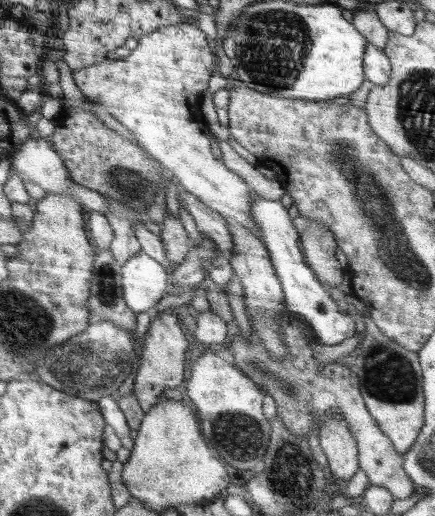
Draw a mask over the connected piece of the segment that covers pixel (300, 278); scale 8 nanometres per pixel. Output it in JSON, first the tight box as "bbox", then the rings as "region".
{"bbox":[251,194,354,346],"region":[[[252,194],[251,217],[259,224],[261,239],[264,246],[268,248],[268,253],[272,254],[272,264],[275,264],[276,272],[284,285],[284,296],[287,296],[287,309],[296,313],[297,317],[304,321],[313,332],[314,338],[326,346],[334,346],[344,342],[344,339],[354,336],[354,320],[342,320],[336,302],[328,296],[328,292],[320,286],[320,281],[308,268],[309,264],[304,264],[304,256],[298,248],[298,234],[290,222],[290,216],[286,212],[286,207],[282,208],[282,203],[278,200],[264,200]]]}

